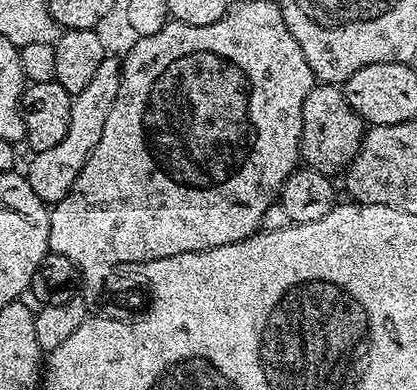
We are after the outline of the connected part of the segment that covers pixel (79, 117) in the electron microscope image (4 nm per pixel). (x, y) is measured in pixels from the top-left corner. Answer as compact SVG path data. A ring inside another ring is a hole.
M108 57L100 61L100 69L88 81L88 89L80 89L80 93L73 96L72 113L68 121L68 133L52 149L39 151L33 156L30 168L24 171L28 185L32 185L32 193L40 197L40 201L47 205L59 203L72 189L72 181L80 177L80 169L88 161L92 149L100 141L100 133L104 133L104 121L108 121L108 109L112 109L112 101L116 101L116 93L120 93L120 77L122 76L122 59Z

